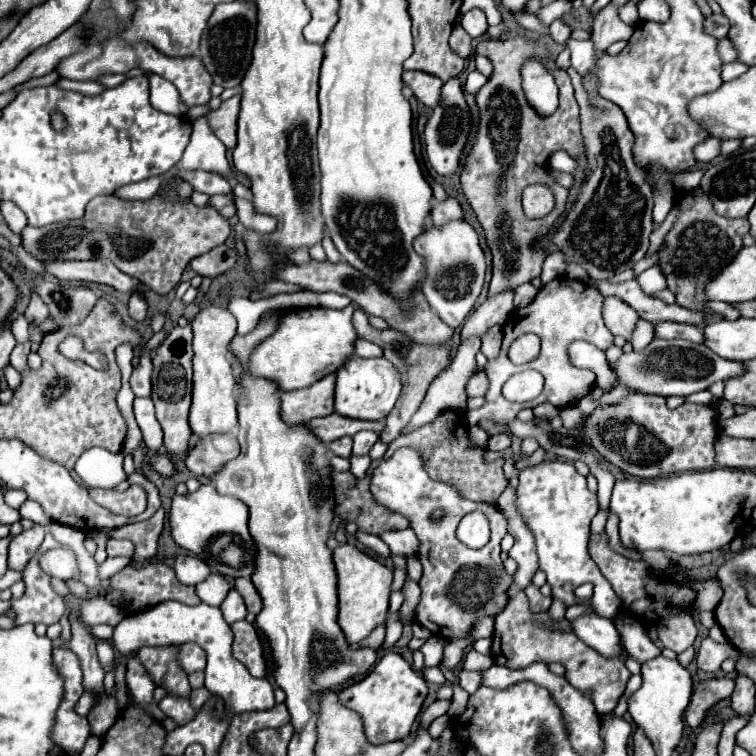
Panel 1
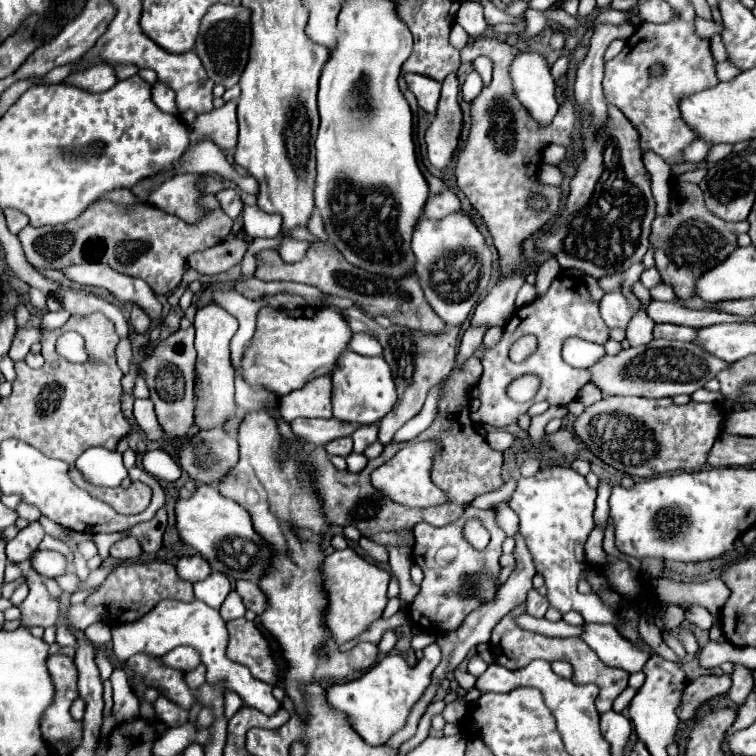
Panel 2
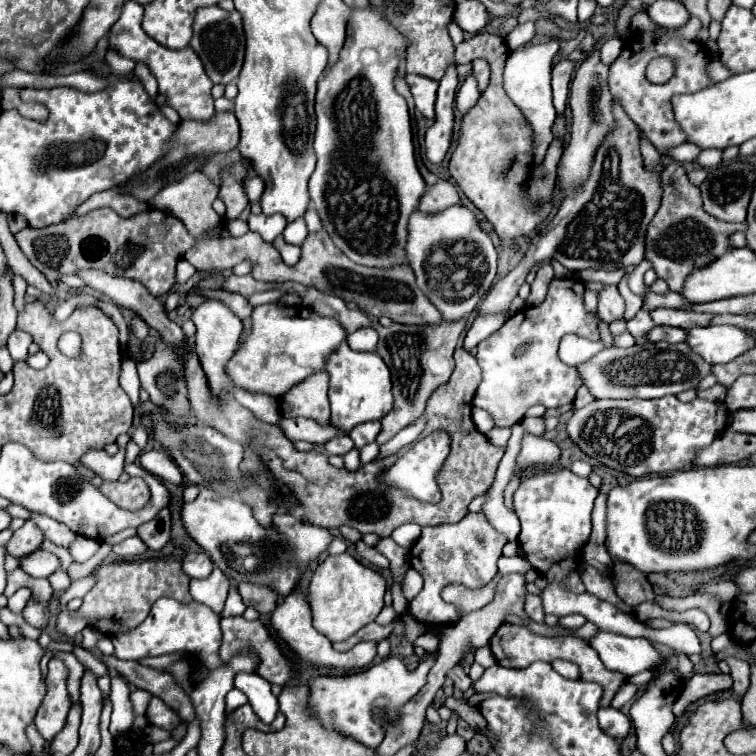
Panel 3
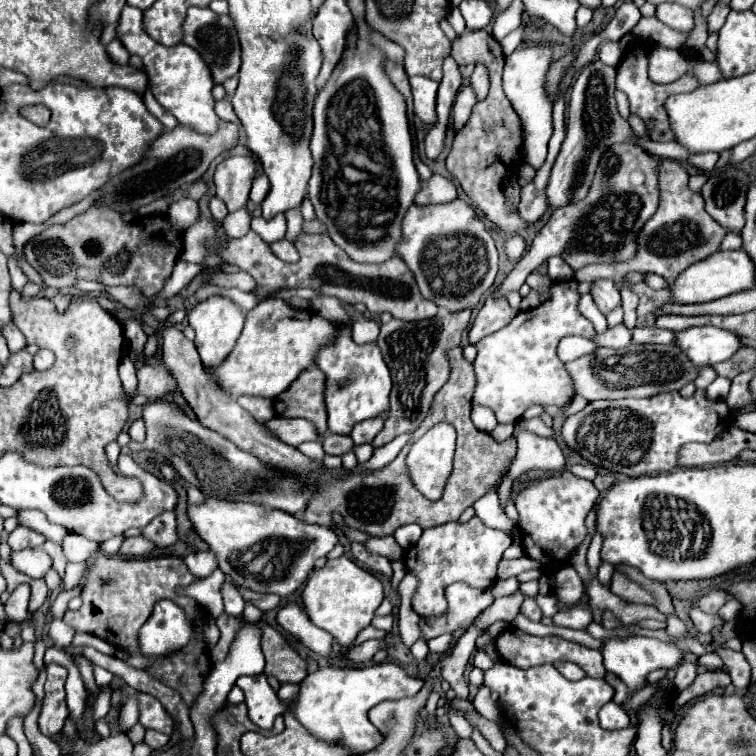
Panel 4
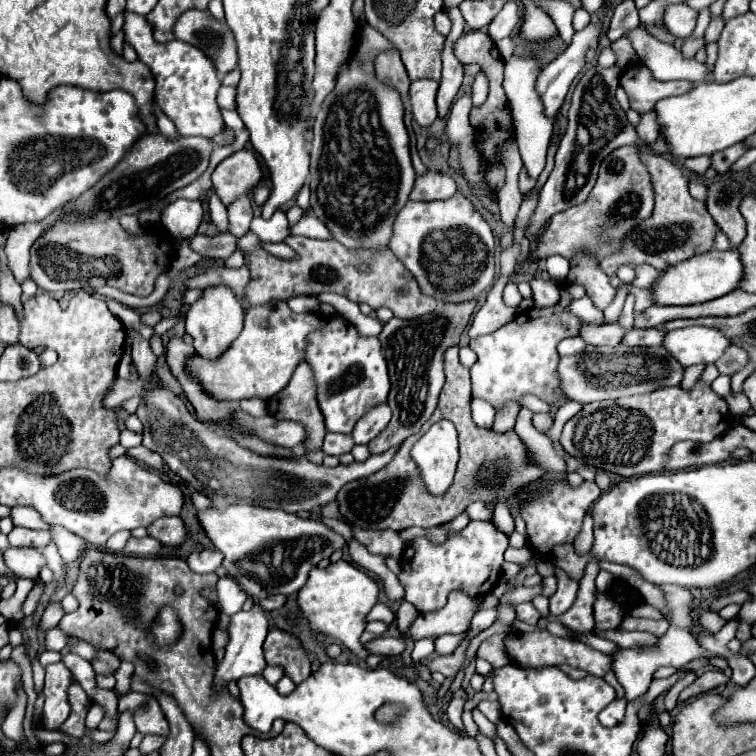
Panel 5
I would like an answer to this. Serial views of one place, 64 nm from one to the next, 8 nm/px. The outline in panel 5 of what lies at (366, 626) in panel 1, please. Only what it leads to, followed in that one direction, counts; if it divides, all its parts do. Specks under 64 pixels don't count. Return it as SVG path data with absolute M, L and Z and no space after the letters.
M338 560L328 564L326 568L314 568L310 572L308 582L298 592L298 606L302 610L302 616L310 622L310 626L326 636L332 636L340 644L344 644L348 650L352 650L358 658L368 658L368 652L364 652L364 646L360 644L360 634L366 628L366 616L372 610L372 606L378 602L380 586L376 580L372 580L366 572L358 570L354 564L346 560Z

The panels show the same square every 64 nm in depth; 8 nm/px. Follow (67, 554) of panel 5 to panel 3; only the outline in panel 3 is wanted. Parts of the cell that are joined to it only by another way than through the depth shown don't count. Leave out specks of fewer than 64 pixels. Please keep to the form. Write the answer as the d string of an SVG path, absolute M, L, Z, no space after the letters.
M76 538L72 544L70 544L70 554L74 558L74 562L86 562L88 558L92 558L96 554L96 550L100 548L100 542L98 540L92 540L92 538Z

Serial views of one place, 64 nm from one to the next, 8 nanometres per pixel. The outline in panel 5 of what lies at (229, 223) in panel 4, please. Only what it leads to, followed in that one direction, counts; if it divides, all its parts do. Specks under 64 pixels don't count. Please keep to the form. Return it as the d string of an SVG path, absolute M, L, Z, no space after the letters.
M240 196L236 202L228 206L228 232L234 236L244 236L250 232L250 222L252 222L252 204L250 196Z

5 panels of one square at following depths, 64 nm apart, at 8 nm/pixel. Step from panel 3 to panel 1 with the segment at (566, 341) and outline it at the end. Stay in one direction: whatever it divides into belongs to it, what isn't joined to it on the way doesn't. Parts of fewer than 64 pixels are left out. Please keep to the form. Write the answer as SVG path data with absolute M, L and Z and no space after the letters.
M574 342L570 346L570 360L579 368L584 366L584 368L594 370L596 386L600 390L604 390L604 392L610 390L610 386L612 386L612 372L610 372L610 368L606 364L605 352L600 352L598 348L594 348L588 342Z

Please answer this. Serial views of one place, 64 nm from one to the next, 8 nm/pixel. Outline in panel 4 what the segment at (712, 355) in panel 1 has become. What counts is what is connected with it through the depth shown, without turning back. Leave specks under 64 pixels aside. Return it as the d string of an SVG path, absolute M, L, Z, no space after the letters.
M632 344L622 350L598 348L590 356L568 362L566 370L574 380L576 394L582 394L590 402L604 398L648 398L660 392L680 390L700 374L700 366L684 358L684 352L674 344Z

